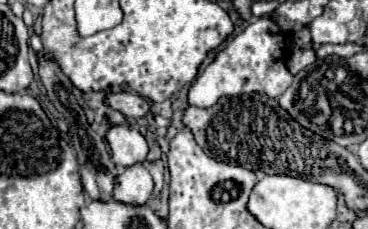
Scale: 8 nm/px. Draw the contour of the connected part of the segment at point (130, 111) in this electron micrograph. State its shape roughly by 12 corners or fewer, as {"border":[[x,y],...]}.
{"border":[[132,92],[110,94],[112,108],[128,118],[144,118],[148,100]]}

